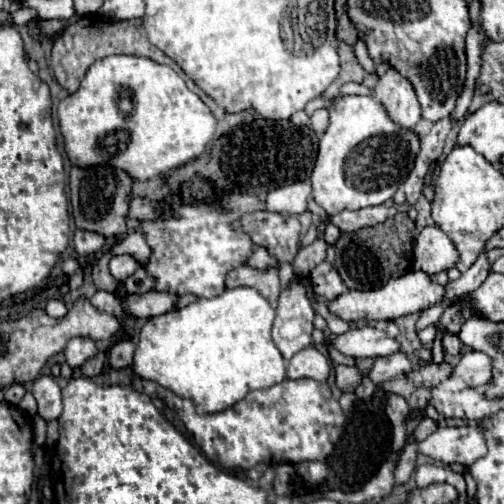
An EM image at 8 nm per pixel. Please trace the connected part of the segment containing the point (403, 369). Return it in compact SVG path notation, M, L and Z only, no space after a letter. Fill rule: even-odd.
M396 352L390 356L382 356L382 358L374 358L372 368L368 370L368 378L374 384L380 384L384 380L392 380L392 378L400 378L404 374L408 374L410 370L414 370L412 362L408 360L406 354Z

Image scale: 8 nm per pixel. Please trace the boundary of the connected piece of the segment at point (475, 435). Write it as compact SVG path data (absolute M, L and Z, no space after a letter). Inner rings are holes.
M476 424L462 428L438 428L426 440L418 442L418 452L438 460L442 464L464 464L470 466L482 458L488 448L484 436Z

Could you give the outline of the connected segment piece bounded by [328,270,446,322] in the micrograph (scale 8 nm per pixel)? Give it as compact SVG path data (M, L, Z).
M406 272L400 278L390 278L390 282L378 290L348 290L328 304L330 312L338 314L346 322L354 320L396 320L406 314L422 312L444 300L446 286L434 282L426 272Z

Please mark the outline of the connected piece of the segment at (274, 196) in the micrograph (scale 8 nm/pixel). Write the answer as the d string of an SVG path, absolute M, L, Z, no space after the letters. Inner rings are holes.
M292 182L268 192L264 204L270 212L288 212L288 214L302 214L306 212L306 204L310 198L310 184L306 182Z

